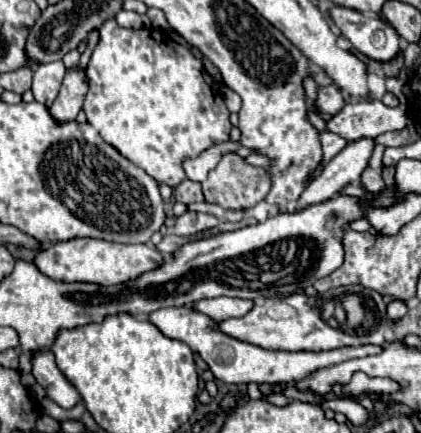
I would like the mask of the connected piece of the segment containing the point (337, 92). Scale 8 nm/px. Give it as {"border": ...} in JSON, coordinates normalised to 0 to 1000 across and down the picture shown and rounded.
{"border":[[[772,196],[772,201],[753,201],[753,229],[748,229],[748,247],[758,261],[772,266],[796,266],[810,247],[819,242],[819,224],[810,215],[810,206],[800,206],[796,196]]]}

